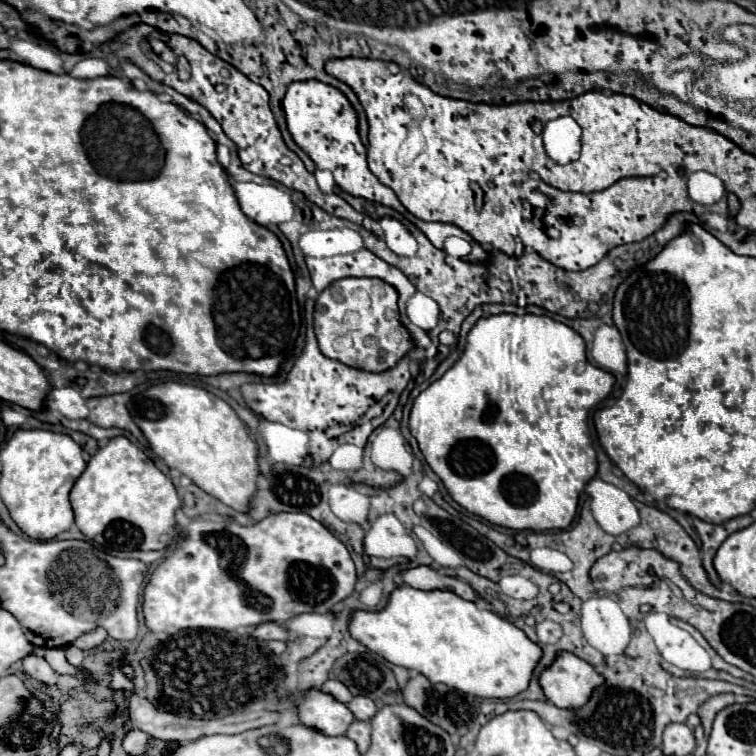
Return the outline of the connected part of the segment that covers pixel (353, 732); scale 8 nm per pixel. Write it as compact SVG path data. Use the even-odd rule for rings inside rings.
M353 720L347 728L347 738L351 738L359 752L367 752L367 744L371 744L371 724L369 722L363 722L363 720Z

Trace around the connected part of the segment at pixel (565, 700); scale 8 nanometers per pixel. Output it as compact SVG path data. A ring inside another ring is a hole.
M557 652L553 664L539 674L539 686L545 698L559 704L559 708L579 708L599 684L603 684L603 676L571 652Z

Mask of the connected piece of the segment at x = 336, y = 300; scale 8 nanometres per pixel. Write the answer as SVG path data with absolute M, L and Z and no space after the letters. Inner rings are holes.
M341 278L329 284L315 300L313 326L319 348L327 358L369 372L391 368L399 356L411 350L411 336L399 322L397 292L375 278Z

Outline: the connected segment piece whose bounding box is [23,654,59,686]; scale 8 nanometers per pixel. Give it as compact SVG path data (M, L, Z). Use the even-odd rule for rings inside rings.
M27 654L25 658L23 658L23 670L27 672L27 674L31 674L35 680L39 680L39 682L43 682L43 684L47 684L47 686L51 686L51 684L55 684L57 682L57 672L47 664L47 660L43 660L41 656L35 656L35 654Z

